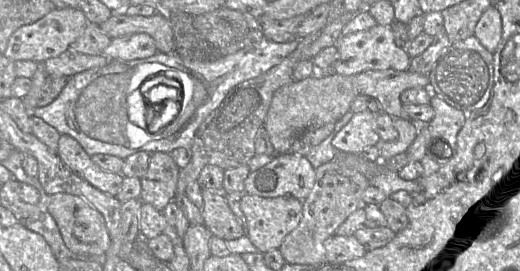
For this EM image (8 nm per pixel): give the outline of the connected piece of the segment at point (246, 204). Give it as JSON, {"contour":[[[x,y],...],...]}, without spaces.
{"contour":[[[244,193],[241,209],[248,224],[247,236],[261,254],[278,249],[285,237],[300,223],[303,215],[303,201],[293,197],[264,198]]]}

